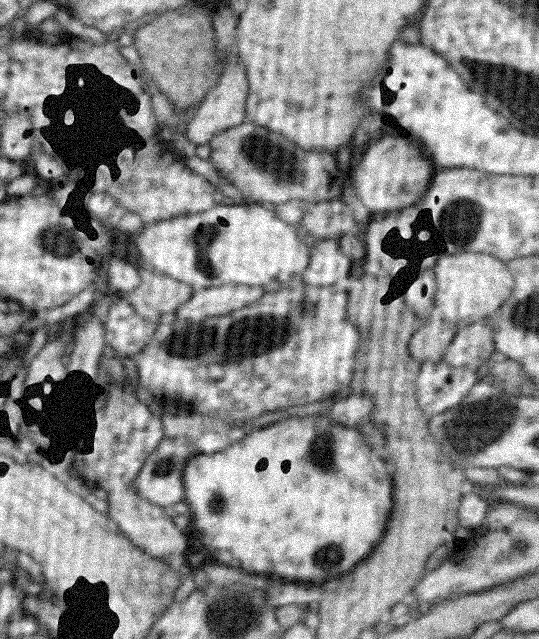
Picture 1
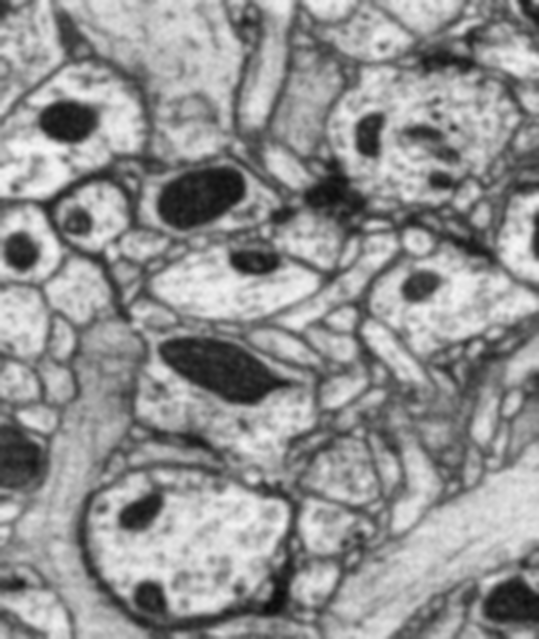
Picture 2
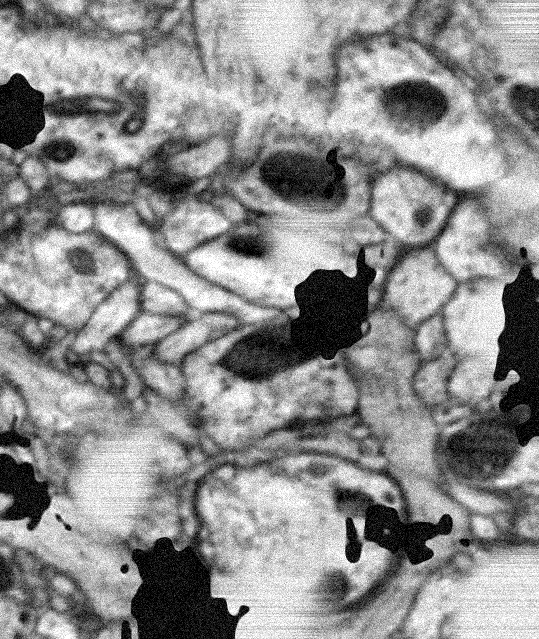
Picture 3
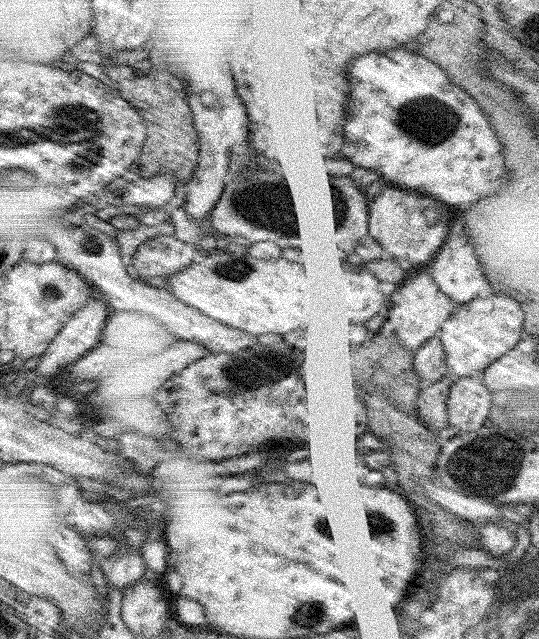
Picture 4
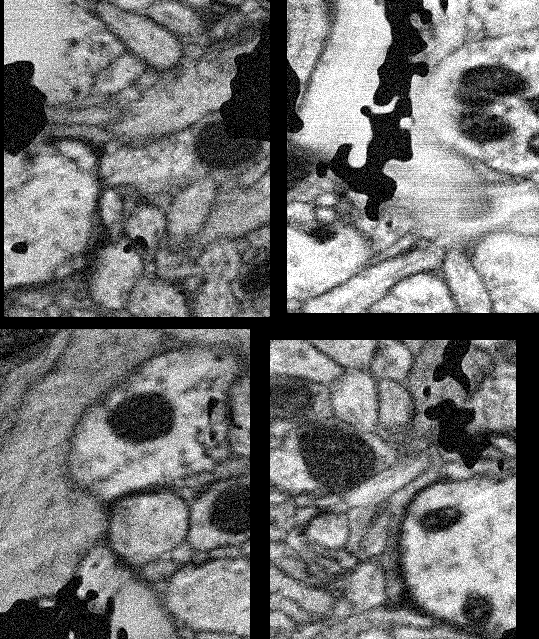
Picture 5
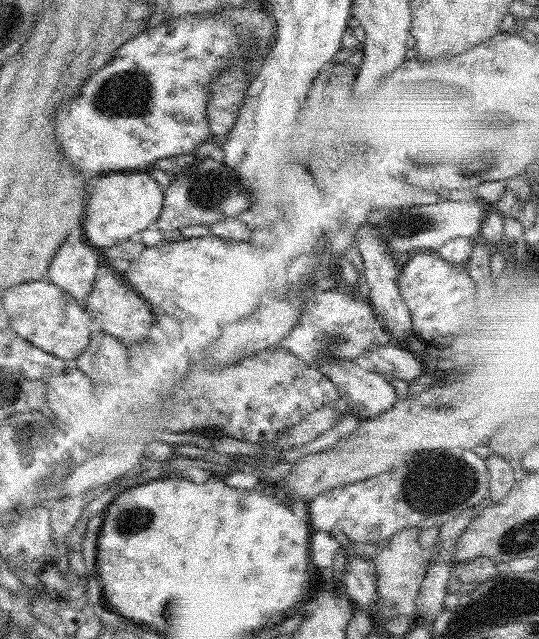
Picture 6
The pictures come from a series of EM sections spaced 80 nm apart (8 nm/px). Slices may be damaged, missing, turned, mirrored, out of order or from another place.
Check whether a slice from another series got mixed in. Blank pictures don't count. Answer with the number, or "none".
none

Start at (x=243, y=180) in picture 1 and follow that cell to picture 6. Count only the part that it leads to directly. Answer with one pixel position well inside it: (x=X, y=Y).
(x=208, y=193)

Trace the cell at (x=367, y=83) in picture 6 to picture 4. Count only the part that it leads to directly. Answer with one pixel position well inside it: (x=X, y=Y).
(x=126, y=15)

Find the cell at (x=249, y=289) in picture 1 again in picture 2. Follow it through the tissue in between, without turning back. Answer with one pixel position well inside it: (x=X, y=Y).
(x=283, y=345)

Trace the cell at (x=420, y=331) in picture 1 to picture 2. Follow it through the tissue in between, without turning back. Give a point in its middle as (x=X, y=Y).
(x=60, y=386)

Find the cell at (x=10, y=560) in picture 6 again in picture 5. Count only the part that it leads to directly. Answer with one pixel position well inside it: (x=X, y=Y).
(x=331, y=530)

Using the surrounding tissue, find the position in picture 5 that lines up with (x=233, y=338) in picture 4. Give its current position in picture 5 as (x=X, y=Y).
(x=331, y=300)

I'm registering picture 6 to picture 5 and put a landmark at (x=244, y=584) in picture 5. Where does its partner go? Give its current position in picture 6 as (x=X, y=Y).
(x=219, y=265)

